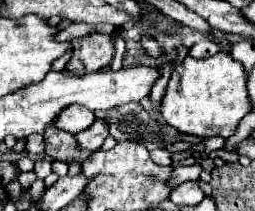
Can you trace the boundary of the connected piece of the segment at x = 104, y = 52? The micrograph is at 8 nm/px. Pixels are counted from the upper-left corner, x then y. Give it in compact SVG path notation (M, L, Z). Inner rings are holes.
M91 34L85 38L71 40L73 56L67 62L65 70L73 76L83 76L97 72L111 64L113 60L113 36L109 34Z

